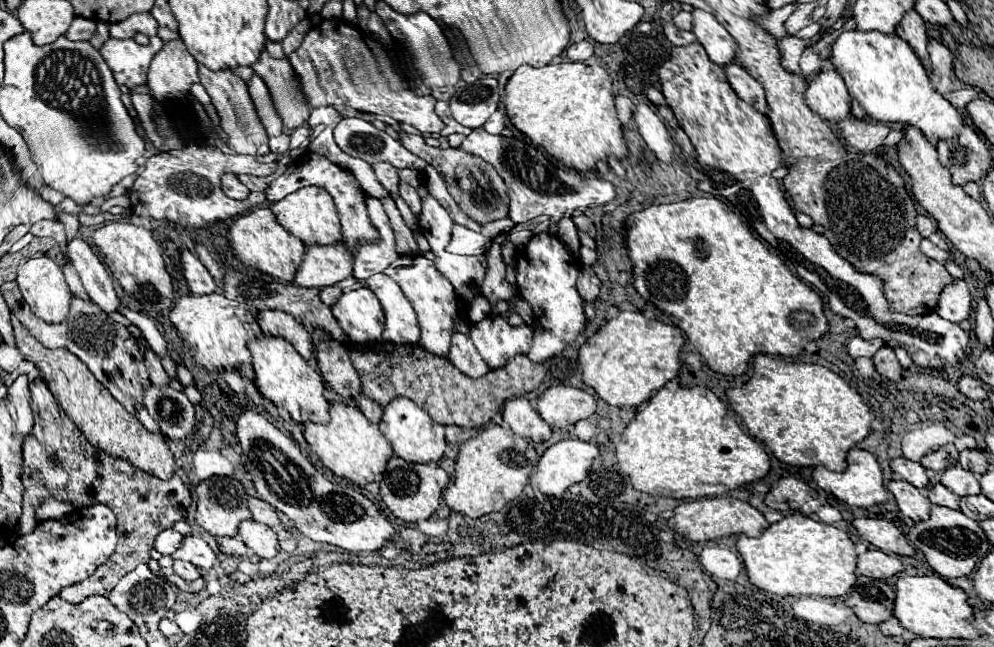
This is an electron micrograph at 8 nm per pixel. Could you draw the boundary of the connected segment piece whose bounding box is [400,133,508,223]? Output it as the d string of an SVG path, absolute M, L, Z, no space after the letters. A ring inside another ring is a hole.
M400 133L400 141L402 141L402 145L408 151L412 151L420 159L424 159L428 165L432 165L444 177L446 187L448 187L450 195L454 197L454 201L474 221L488 223L488 221L494 221L494 219L508 217L506 185L502 183L502 179L498 179L498 173L494 171L494 167L490 167L484 159L478 159L478 157L474 157L474 155L462 151L462 149L452 149L452 147L450 149L438 149L438 147L430 147L430 145L424 143L422 135Z

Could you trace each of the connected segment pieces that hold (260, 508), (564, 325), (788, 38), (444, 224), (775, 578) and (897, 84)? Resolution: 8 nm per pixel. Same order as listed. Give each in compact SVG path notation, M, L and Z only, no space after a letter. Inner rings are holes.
M250 499L250 511L252 511L254 521L258 521L258 523L264 523L272 529L276 529L280 525L276 509L272 505L268 505L266 501L262 501L262 499Z
M540 233L530 239L524 247L524 253L518 257L518 291L520 297L532 307L534 319L538 323L538 331L534 333L534 343L528 357L534 363L542 363L548 357L560 353L566 345L570 345L586 325L584 305L576 291L580 263L578 259L564 247L564 243L552 233Z
M784 35L778 39L778 49L782 53L782 67L792 71L792 73L800 73L798 67L798 59L802 55L802 51L806 49L806 41L794 37L794 35Z
M428 195L422 201L422 213L418 217L418 223L434 253L442 251L450 243L454 221L450 219L448 211L442 209L442 205L434 197Z
M792 513L786 515L782 521L772 523L768 529L762 531L760 537L746 537L746 535L738 535L736 539L736 549L744 561L748 579L754 587L764 589L768 593L774 595L820 595L820 597L842 597L846 593L850 593L850 589L856 583L856 549L854 543L850 541L850 537L846 535L846 531L814 521L802 513Z
M844 31L832 45L830 61L842 75L852 99L856 99L872 119L882 123L912 125L926 137L958 137L958 131L962 129L960 113L932 87L922 61L896 33Z

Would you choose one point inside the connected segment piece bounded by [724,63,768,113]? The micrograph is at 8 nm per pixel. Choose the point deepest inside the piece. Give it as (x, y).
(747, 88)

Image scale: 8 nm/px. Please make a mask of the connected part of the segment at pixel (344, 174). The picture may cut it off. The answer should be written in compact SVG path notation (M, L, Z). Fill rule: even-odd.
M304 153L302 157L294 159L290 163L290 167L276 181L272 181L272 185L266 189L266 199L276 203L276 201L284 199L288 193L298 191L304 185L318 185L334 197L334 203L338 207L338 215L340 215L340 221L342 221L344 245L348 247L350 253L354 253L356 243L360 243L362 239L374 239L374 235L378 235L378 231L374 231L374 227L370 227L370 219L368 219L368 213L366 213L366 205L364 205L364 193L362 193L358 181L350 175L350 171L338 167L336 163L332 163L330 159L326 159L320 153Z

